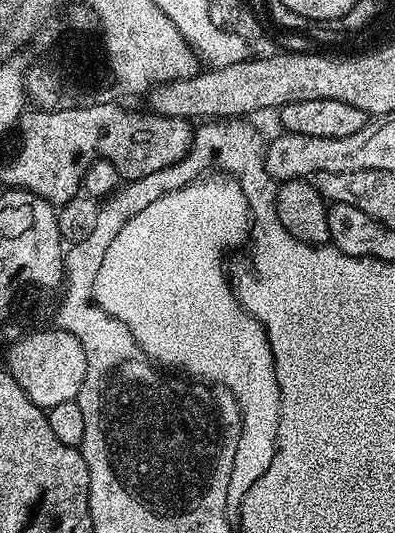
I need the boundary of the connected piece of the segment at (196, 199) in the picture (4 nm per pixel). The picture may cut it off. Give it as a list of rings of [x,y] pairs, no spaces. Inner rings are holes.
[[[200,175],[181,190],[157,198],[153,206],[145,206],[145,210],[138,212],[121,234],[111,237],[109,250],[101,258],[101,270],[97,270],[92,284],[92,295],[100,308],[128,328],[148,359],[161,366],[171,366],[173,370],[181,368],[205,380],[216,380],[231,391],[239,406],[241,430],[233,446],[227,506],[239,510],[245,494],[266,474],[273,460],[280,418],[279,386],[267,332],[239,303],[229,276],[227,280],[223,273],[223,252],[239,248],[249,240],[253,224],[249,219],[247,195],[239,187],[238,179],[211,175]]]

